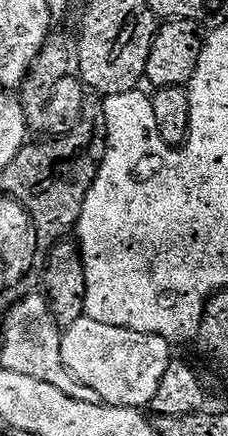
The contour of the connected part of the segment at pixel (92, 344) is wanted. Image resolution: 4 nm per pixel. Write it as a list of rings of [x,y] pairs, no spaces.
[[[87,316],[66,327],[62,334],[64,367],[78,384],[92,387],[103,403],[121,409],[142,409],[151,404],[172,360],[170,349],[171,342],[163,337],[108,327],[108,323],[96,323],[96,319]]]

